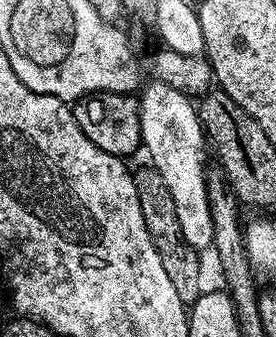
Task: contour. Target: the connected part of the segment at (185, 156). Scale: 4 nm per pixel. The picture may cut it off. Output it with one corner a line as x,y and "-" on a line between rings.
151,81
151,84
145,87
142,88
143,95
138,96
142,150
147,150
147,155
151,158
148,159
150,166
155,167
157,173
161,173
161,178
165,180
165,186
173,197
173,205
177,205
181,237
185,237
185,241
196,251
206,252
214,241
214,227
207,192
209,153
205,148
205,132
196,104
190,96
169,84

